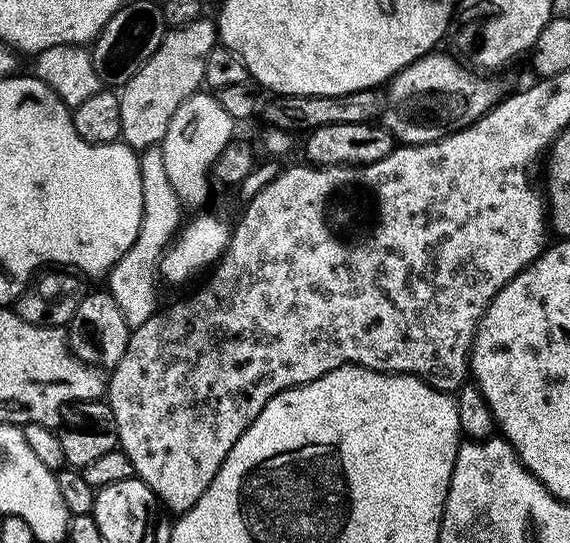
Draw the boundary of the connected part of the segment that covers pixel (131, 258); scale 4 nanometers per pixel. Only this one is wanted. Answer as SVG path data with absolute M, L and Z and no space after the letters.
M159 145L147 147L142 153L140 165L142 177L142 221L138 229L138 237L134 237L134 245L126 249L126 253L106 276L106 290L118 301L118 309L122 309L122 317L126 317L126 325L131 329L150 321L150 317L158 310L156 303L156 283L160 273L160 259L172 245L172 240L180 233L185 222L185 204L178 197L174 185L170 185L170 177L166 173L166 157L162 157Z

